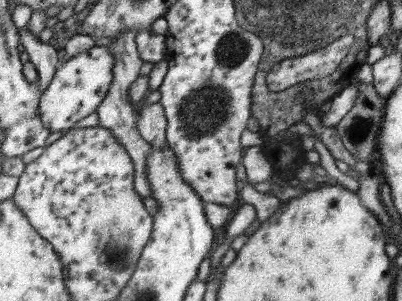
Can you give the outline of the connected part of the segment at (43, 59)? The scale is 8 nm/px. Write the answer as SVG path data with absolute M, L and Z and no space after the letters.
M25 26L19 30L19 41L29 54L29 61L38 71L37 86L44 93L56 73L56 64L58 64L58 50L50 43L42 43L39 36L34 36Z

